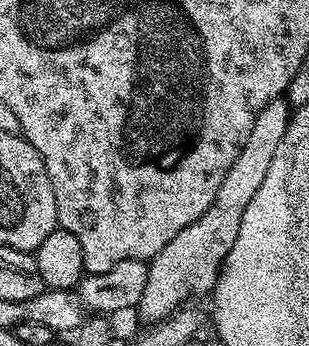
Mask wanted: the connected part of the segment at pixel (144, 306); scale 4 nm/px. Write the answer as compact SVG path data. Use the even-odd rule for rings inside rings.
M280 97L269 101L261 113L257 113L257 121L253 121L253 129L249 132L249 141L237 153L237 161L225 173L225 181L221 181L221 189L217 189L217 197L213 197L213 205L193 221L193 225L185 225L161 253L157 253L147 263L147 280L145 293L141 293L141 301L137 314L147 325L168 319L180 307L195 301L198 295L210 296L219 279L219 271L223 267L229 249L233 249L233 241L237 241L237 233L241 229L241 216L249 201L257 194L261 181L265 181L265 172L277 153L277 145L281 145L281 137L285 137L285 129L291 120L293 107L286 98Z

